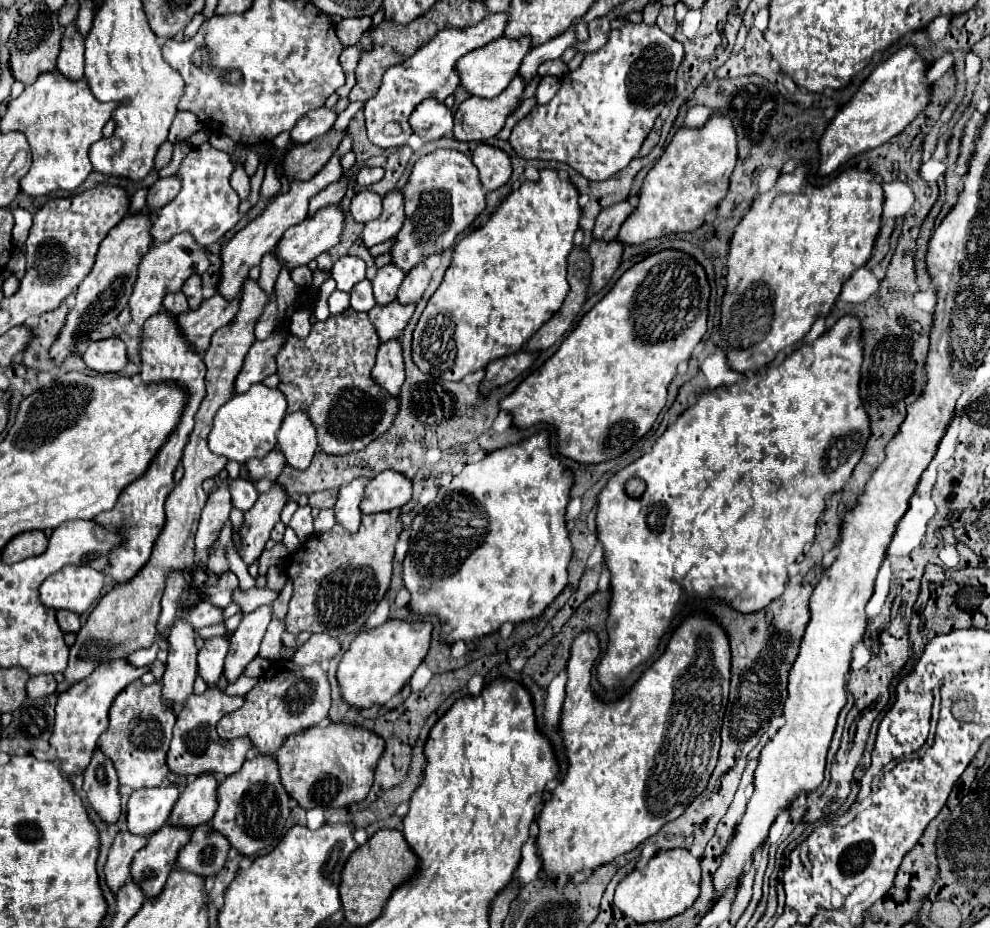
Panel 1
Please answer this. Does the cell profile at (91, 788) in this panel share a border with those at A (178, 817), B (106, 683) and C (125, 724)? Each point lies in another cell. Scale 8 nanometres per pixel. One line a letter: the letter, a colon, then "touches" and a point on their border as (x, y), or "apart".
A: apart
B: touches (90, 760)
C: touches (112, 764)

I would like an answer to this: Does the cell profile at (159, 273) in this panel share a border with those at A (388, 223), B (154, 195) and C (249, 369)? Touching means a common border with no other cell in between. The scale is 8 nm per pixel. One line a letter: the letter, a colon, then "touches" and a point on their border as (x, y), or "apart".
A: apart
B: apart
C: apart

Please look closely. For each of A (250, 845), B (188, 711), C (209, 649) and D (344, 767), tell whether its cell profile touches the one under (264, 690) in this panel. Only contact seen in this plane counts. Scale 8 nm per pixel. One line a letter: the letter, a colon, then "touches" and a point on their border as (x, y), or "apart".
A: touches (267, 755)
B: touches (232, 738)
C: apart
D: touches (299, 732)

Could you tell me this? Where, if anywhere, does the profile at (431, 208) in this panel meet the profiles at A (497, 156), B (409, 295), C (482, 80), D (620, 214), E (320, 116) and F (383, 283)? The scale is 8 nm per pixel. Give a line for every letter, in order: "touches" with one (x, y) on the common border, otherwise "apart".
A: touches (478, 174)
B: touches (413, 268)
C: apart
D: apart
E: apart
F: touches (398, 267)

